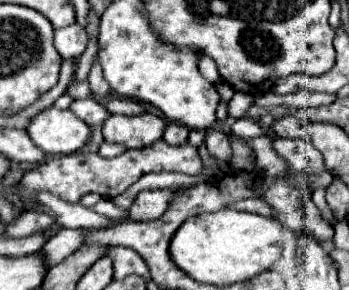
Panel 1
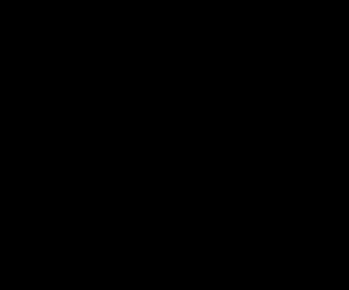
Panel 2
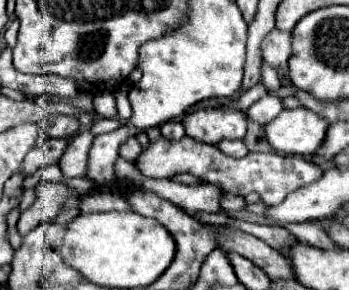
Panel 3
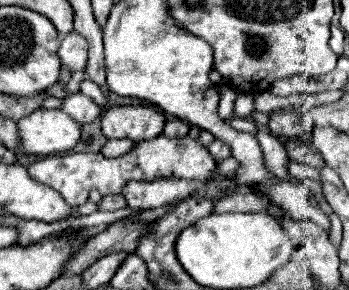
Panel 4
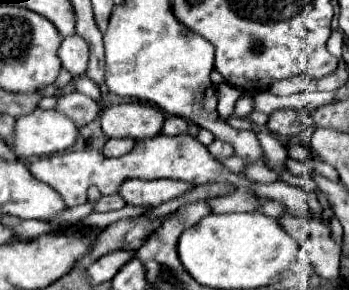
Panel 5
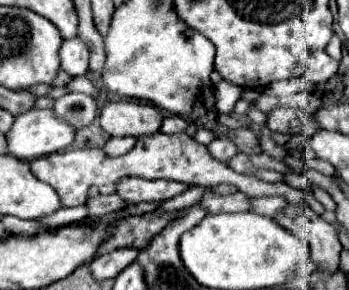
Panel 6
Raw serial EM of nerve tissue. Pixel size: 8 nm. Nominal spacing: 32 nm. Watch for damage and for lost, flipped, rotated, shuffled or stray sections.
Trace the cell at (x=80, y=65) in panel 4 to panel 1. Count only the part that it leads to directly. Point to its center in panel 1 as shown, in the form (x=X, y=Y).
(x=71, y=42)

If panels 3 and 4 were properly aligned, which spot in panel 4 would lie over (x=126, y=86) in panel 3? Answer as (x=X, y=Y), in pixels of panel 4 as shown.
(x=222, y=86)

